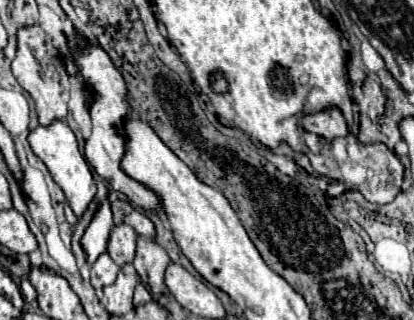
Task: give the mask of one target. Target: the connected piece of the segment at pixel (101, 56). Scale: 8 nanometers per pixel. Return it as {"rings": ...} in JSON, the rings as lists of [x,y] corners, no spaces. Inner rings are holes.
{"rings":[[[78,35],[78,39],[80,39],[80,53],[78,53],[78,59],[76,59],[76,63],[78,63],[78,67],[80,67],[80,75],[84,77],[84,81],[88,81],[90,83],[90,87],[92,87],[92,91],[96,93],[94,95],[94,101],[92,101],[92,107],[90,107],[90,117],[92,117],[92,135],[88,137],[88,141],[86,141],[86,161],[92,165],[92,169],[102,177],[102,179],[106,179],[108,183],[110,183],[110,187],[114,189],[114,191],[122,191],[124,195],[128,195],[128,199],[134,203],[134,205],[138,205],[138,207],[142,207],[142,209],[152,209],[152,211],[158,211],[160,207],[162,207],[162,203],[160,203],[160,199],[158,199],[158,195],[156,193],[152,193],[152,191],[148,191],[142,183],[138,183],[138,181],[134,181],[134,179],[130,179],[122,169],[120,169],[120,159],[122,159],[122,155],[124,155],[124,139],[122,139],[122,135],[120,135],[120,131],[118,131],[118,125],[122,123],[122,119],[130,113],[130,109],[128,109],[128,97],[126,97],[126,85],[124,85],[124,79],[122,79],[122,75],[120,75],[120,71],[114,67],[114,63],[110,61],[110,57],[108,57],[108,53],[102,49],[102,47],[98,47],[98,45],[90,45],[86,39],[82,39],[80,35]]]}

